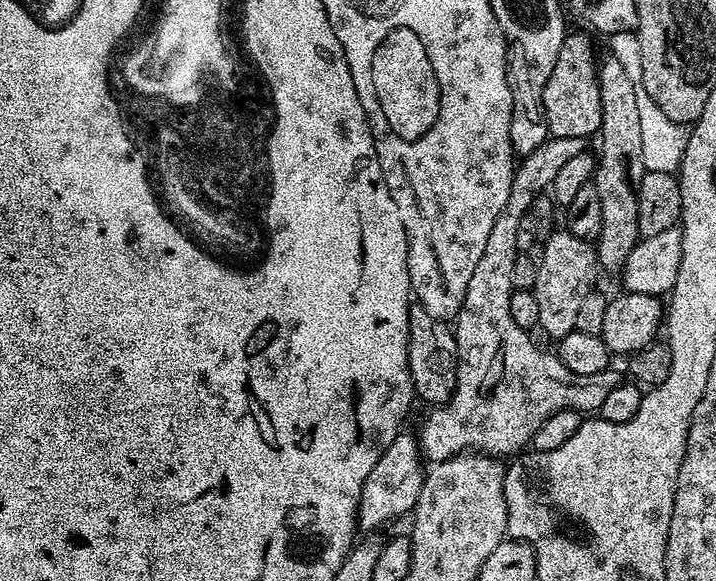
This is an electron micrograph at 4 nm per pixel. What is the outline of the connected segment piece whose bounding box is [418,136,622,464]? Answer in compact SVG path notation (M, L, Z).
M552 136L544 140L538 150L524 156L517 163L512 173L510 198L506 198L506 206L502 206L502 214L494 218L494 227L490 230L488 241L474 266L474 275L470 277L470 286L466 286L466 298L460 307L460 313L454 321L456 334L456 361L458 362L458 378L452 399L443 406L436 406L424 420L418 431L420 451L425 461L438 464L451 456L458 456L469 450L479 450L486 456L497 458L515 457L523 453L531 445L534 434L554 414L573 408L581 414L595 413L606 402L610 390L622 382L615 370L598 374L574 374L559 358L555 351L543 352L536 348L531 340L529 329L518 326L510 314L510 294L513 286L510 282L514 258L518 255L517 233L520 219L529 215L534 198L538 198L555 180L555 175L562 166L586 152L585 138L558 138Z

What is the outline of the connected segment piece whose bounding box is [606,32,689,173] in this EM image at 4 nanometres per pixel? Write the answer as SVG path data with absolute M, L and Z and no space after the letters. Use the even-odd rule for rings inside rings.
M619 32L607 37L607 51L622 67L626 69L626 75L630 82L634 82L634 95L638 101L638 115L640 128L642 130L642 162L645 169L650 172L671 172L675 173L680 166L680 159L686 150L689 129L685 125L666 118L662 110L658 110L658 102L646 94L646 86L642 86L642 46L638 46L638 38L635 32Z

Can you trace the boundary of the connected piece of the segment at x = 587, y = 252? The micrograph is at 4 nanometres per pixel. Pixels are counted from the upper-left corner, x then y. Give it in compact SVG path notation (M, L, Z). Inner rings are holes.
M566 230L553 231L552 235L543 241L544 253L538 256L536 269L535 293L538 298L538 318L540 319L539 331L544 331L558 342L566 334L576 331L578 322L578 309L585 300L586 294L593 291L598 273L596 249L589 241L578 238Z

